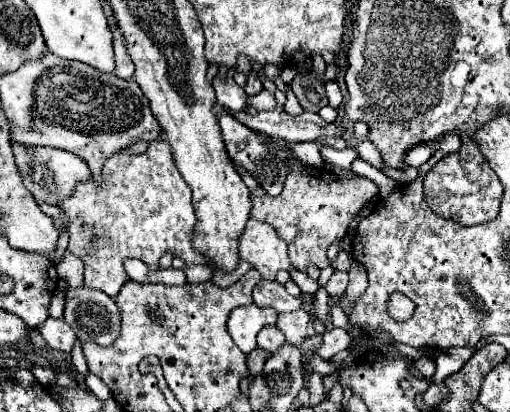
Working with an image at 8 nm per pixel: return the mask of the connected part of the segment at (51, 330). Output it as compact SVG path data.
M46 319L40 325L40 335L44 337L44 341L48 343L50 349L54 351L62 351L62 353L70 353L74 343L76 343L76 333L72 331L72 327L64 321L64 319Z

